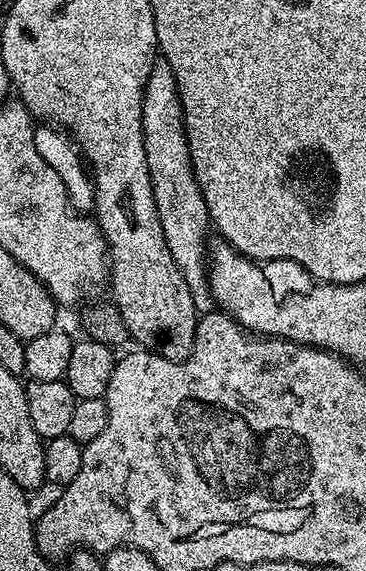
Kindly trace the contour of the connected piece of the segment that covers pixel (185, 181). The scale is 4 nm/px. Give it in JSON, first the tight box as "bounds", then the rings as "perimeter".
{"bounds":[141,58,216,313],"perimeter":[[[156,58],[153,62],[149,70],[149,78],[145,82],[145,98],[141,106],[141,130],[145,138],[145,162],[149,166],[149,178],[153,186],[153,202],[157,202],[157,218],[161,218],[165,246],[169,246],[169,254],[173,254],[173,262],[177,262],[177,270],[181,270],[193,294],[196,313],[216,311],[215,299],[210,286],[207,285],[209,259],[207,203],[193,174],[181,98],[177,90],[177,78],[173,78],[173,70],[169,62],[162,58]]]}

